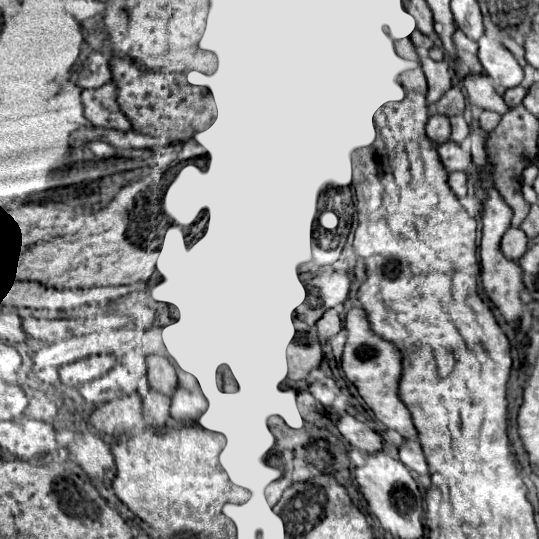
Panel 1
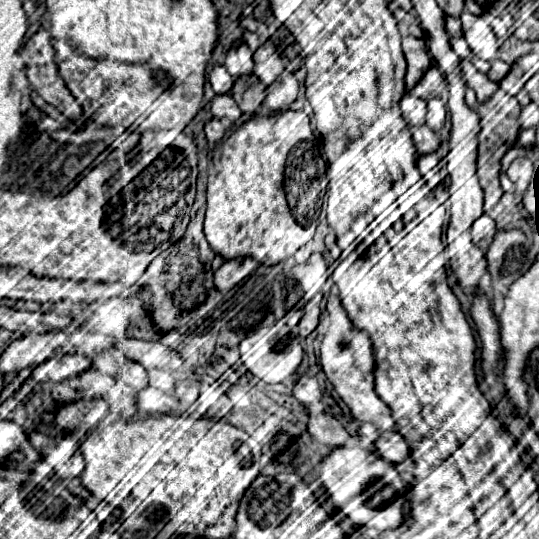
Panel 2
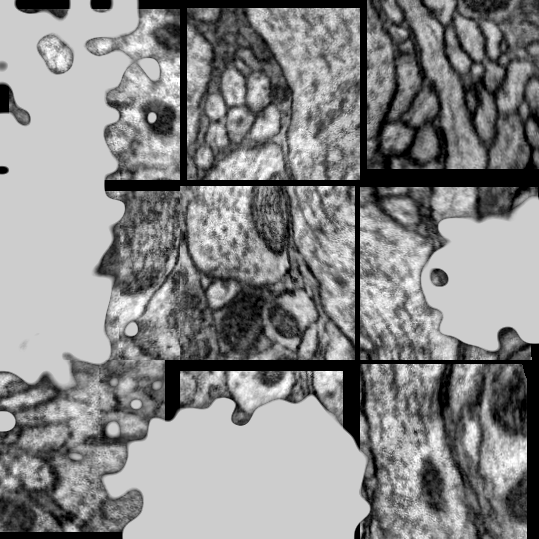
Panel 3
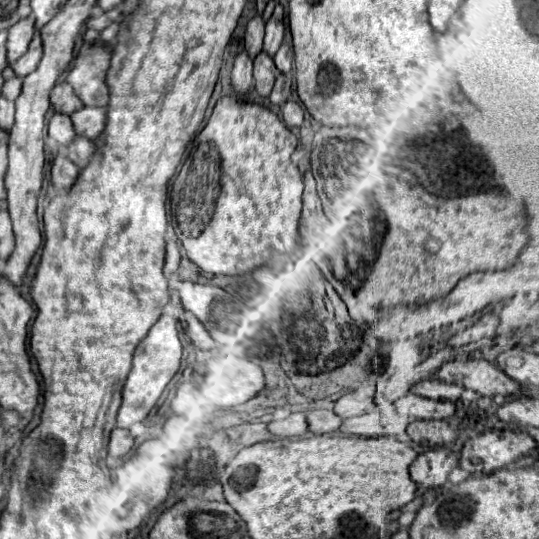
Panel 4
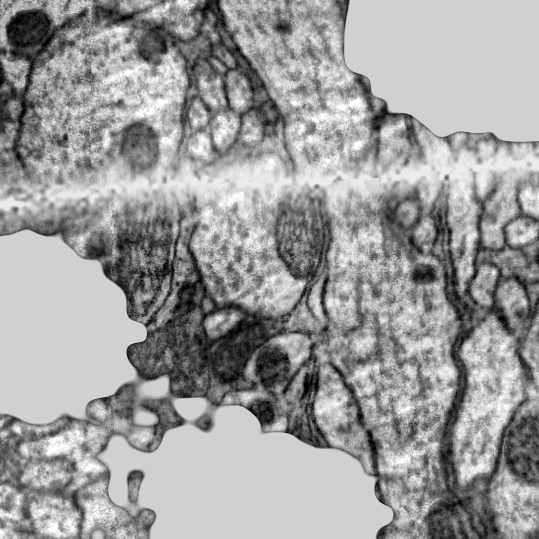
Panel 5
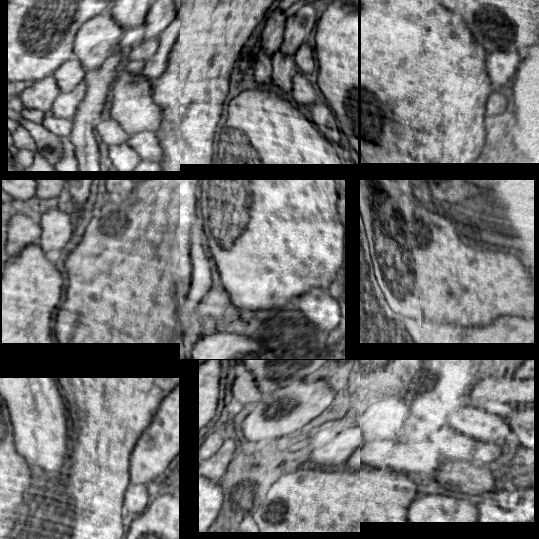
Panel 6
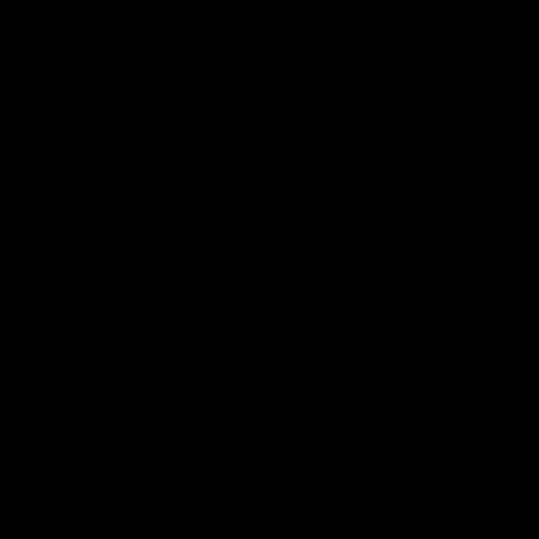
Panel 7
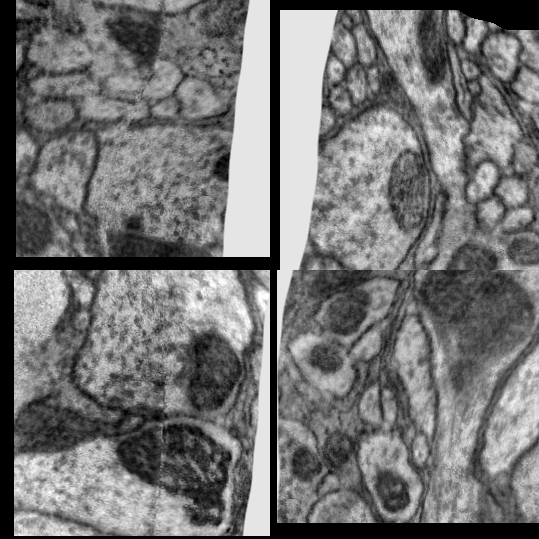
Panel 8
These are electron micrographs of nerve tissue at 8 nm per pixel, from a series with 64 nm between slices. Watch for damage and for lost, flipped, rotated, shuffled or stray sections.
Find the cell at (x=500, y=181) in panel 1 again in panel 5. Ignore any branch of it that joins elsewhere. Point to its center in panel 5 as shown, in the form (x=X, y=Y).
(x=501, y=209)

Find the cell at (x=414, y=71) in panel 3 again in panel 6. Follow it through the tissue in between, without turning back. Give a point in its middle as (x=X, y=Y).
(x=131, y=93)

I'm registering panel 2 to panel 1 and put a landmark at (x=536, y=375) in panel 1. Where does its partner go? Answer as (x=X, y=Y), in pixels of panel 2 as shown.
(x=506, y=358)

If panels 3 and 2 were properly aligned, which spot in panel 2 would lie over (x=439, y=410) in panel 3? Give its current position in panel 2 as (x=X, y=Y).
(x=471, y=390)

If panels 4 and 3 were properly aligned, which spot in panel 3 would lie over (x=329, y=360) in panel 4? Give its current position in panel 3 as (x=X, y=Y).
(x=177, y=351)

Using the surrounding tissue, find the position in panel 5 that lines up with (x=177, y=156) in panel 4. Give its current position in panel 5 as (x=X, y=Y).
(x=326, y=200)

